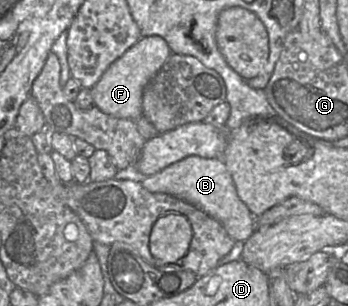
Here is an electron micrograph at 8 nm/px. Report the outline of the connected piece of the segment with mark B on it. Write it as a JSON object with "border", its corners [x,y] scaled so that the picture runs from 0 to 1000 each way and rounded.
{"border":[[[543,510],[417,582],[405,598],[437,631],[477,631],[569,676],[626,719],[672,788],[704,791],[736,748],[736,712],[687,647],[638,516]]]}

